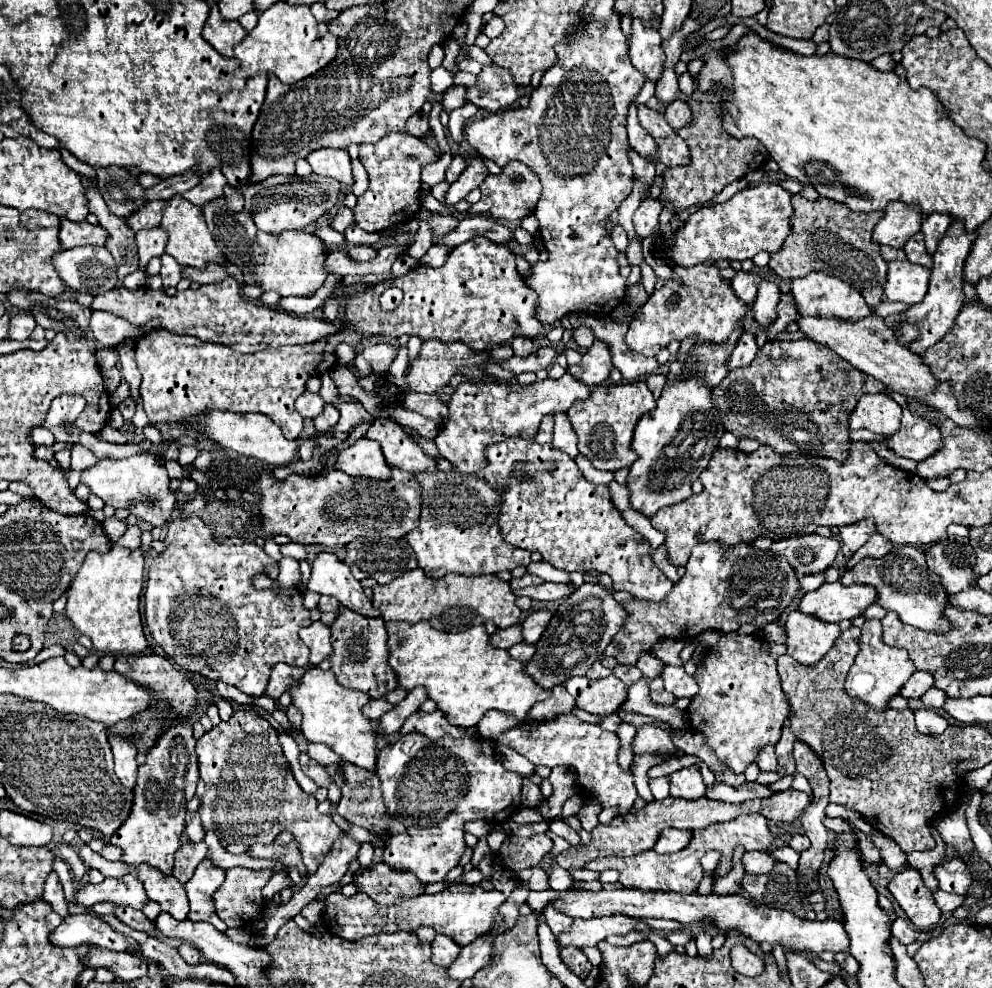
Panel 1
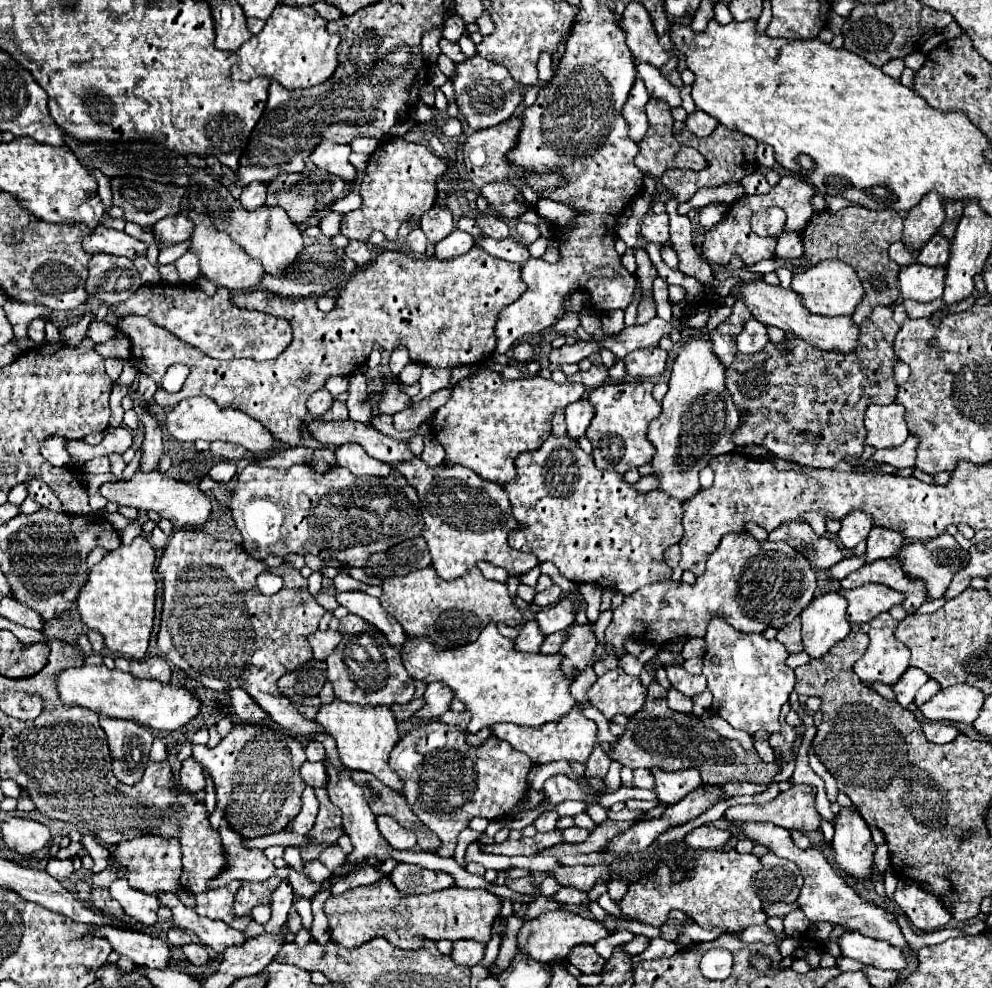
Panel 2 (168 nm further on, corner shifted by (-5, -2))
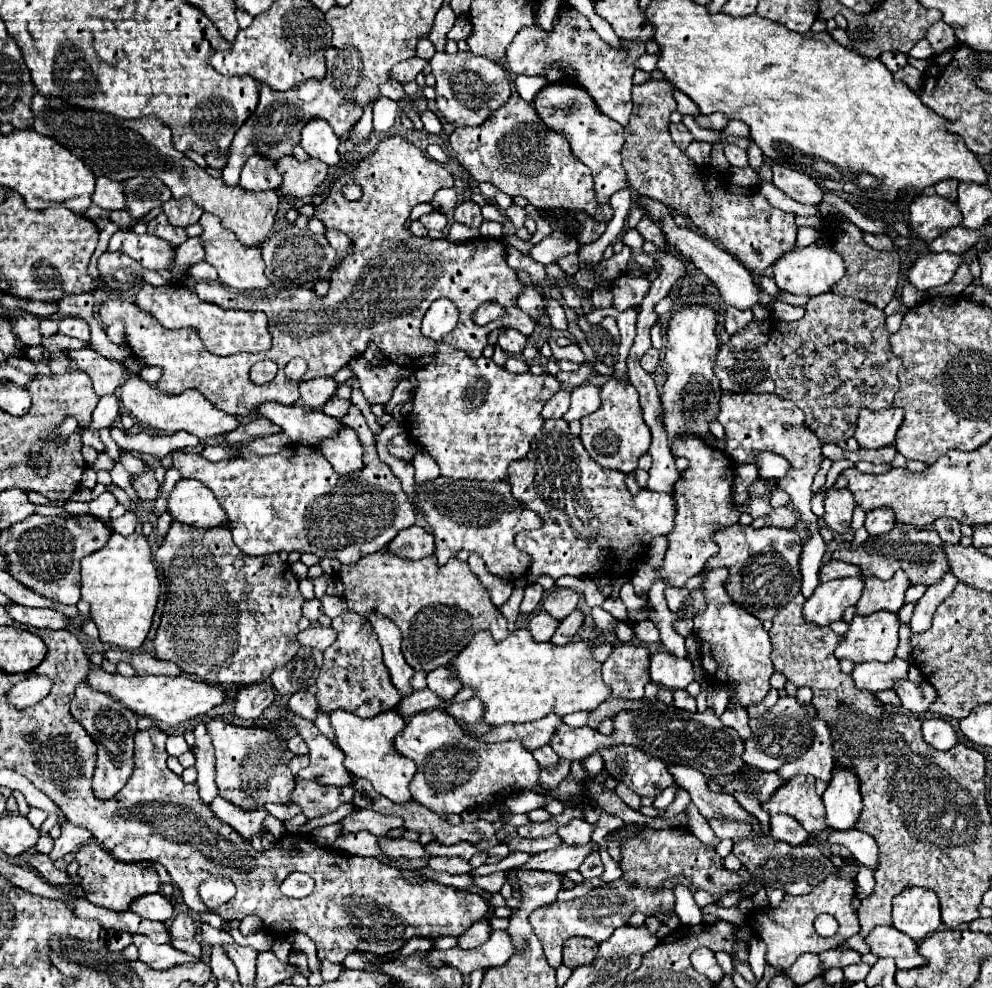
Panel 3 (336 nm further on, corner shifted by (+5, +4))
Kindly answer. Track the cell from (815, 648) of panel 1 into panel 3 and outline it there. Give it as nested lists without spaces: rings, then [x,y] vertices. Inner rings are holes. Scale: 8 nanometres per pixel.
[[[844,578],[820,584],[804,604],[804,622],[816,628],[824,628],[842,620],[844,610],[854,604],[852,596],[856,596],[856,600],[860,598],[862,584],[862,578]]]

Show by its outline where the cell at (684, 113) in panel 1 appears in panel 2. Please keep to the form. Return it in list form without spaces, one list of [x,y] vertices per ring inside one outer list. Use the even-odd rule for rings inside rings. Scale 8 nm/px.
[[[702,110],[690,114],[688,120],[686,120],[686,126],[690,128],[690,132],[692,132],[694,136],[698,136],[698,138],[702,138],[702,136],[710,136],[710,134],[716,130],[718,124],[720,124],[720,122],[718,122],[716,118],[708,116],[708,114],[702,112]]]

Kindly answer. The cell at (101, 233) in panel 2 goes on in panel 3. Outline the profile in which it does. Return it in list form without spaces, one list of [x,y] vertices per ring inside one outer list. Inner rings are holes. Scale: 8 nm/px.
[[[118,230],[112,234],[108,252],[124,252],[150,270],[166,270],[174,258],[172,244],[152,234],[136,234],[134,230]]]

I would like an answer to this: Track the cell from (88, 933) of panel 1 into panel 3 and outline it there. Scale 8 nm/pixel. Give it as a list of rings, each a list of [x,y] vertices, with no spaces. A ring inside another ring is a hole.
[[[134,934],[132,944],[138,948],[140,960],[148,962],[156,970],[164,970],[164,968],[170,968],[172,964],[180,964],[180,962],[196,962],[194,956],[172,948],[170,944],[154,944],[148,936]]]

